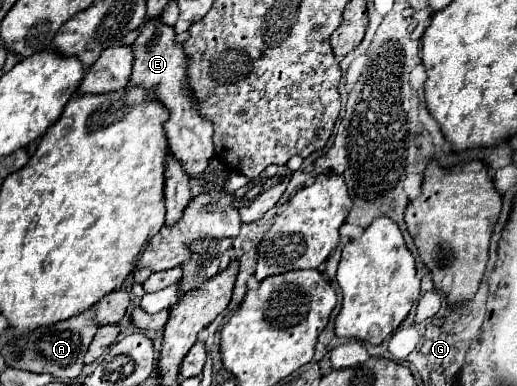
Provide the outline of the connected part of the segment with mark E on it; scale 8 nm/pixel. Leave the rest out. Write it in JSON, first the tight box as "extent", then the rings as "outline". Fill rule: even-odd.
{"extent":[129,19,213,177],"outline":[[[147,19],[141,27],[139,37],[131,45],[133,49],[133,73],[129,83],[135,87],[143,87],[155,97],[161,105],[165,105],[171,115],[165,121],[165,133],[169,141],[169,151],[183,163],[183,169],[189,177],[195,177],[205,171],[207,161],[213,157],[213,123],[201,115],[199,99],[187,79],[189,71],[189,55],[183,51],[183,43],[175,41],[175,29],[165,25],[163,19]]]}

